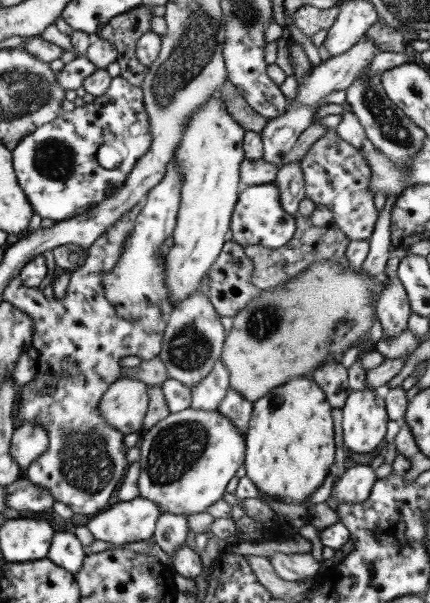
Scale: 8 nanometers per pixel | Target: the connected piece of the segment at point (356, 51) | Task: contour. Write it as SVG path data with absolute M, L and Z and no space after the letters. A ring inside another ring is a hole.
M363 38L347 51L312 66L311 72L297 86L295 96L287 100L309 107L321 105L323 97L331 91L346 90L357 78L359 70L371 63L377 51L370 40Z

